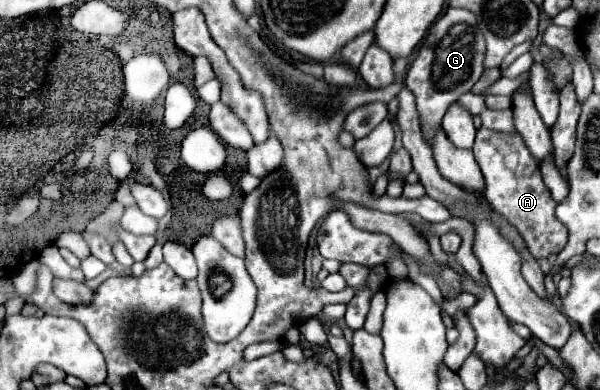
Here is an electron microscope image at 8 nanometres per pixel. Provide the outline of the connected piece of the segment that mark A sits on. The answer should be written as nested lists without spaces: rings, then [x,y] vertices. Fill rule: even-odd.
[[[479,128],[473,154],[485,176],[485,200],[519,230],[533,258],[549,258],[559,254],[567,242],[567,228],[557,220],[557,204],[551,198],[551,192],[541,178],[539,166],[529,154],[521,136]]]

